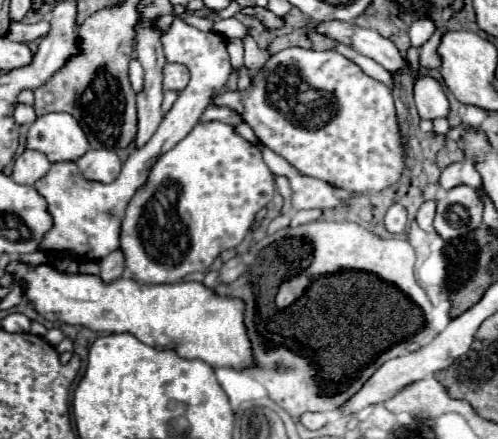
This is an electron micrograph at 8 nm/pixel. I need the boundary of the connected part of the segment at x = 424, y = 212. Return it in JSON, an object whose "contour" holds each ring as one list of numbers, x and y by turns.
{"contour":[[425,201,419,211,417,211,417,225,423,229,423,231,431,231,433,229,433,217,435,217,435,201]]}

